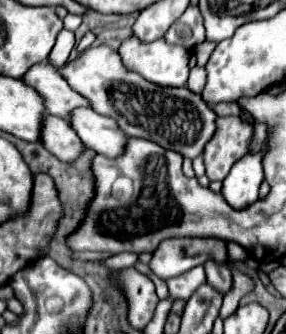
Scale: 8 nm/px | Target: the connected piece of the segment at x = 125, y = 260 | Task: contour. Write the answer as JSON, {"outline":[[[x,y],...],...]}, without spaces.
{"outline":[[[122,252],[105,261],[102,261],[101,263],[108,268],[119,270],[134,266],[138,259],[139,254],[134,252]]]}

